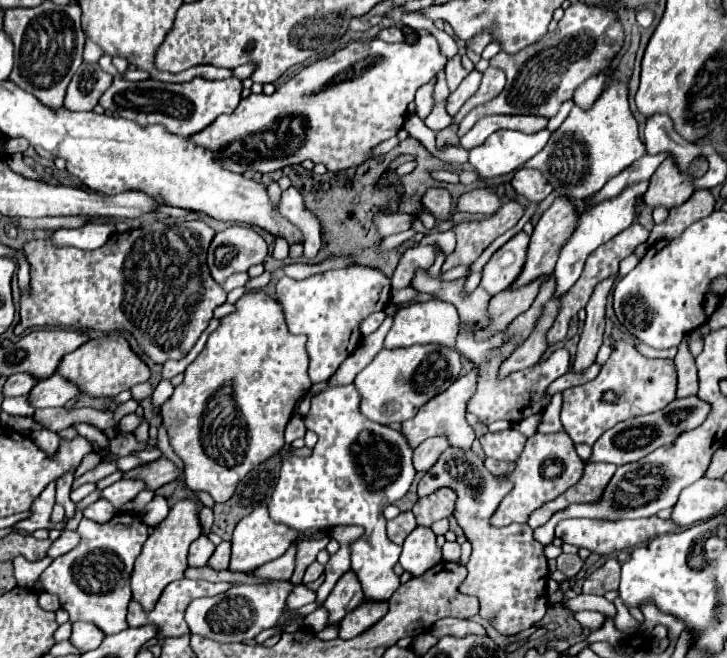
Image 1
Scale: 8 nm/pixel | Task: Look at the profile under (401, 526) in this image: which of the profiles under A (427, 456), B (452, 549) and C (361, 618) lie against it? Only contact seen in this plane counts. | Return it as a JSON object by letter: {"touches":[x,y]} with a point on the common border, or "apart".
{"A":"apart","B":"apart","C":"apart"}

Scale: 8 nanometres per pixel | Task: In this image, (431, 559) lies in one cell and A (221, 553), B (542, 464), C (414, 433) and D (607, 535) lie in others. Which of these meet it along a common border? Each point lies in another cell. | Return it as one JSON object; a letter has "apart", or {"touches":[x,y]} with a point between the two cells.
{"A":"apart","B":"apart","C":"apart","D":"apart"}

